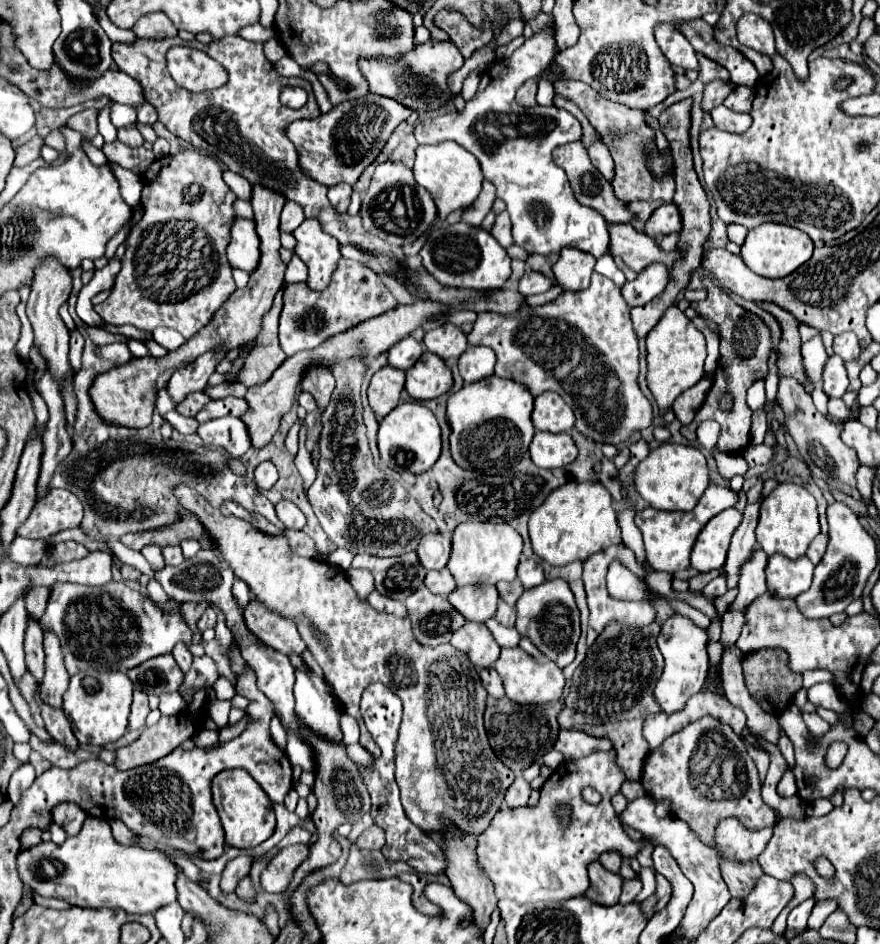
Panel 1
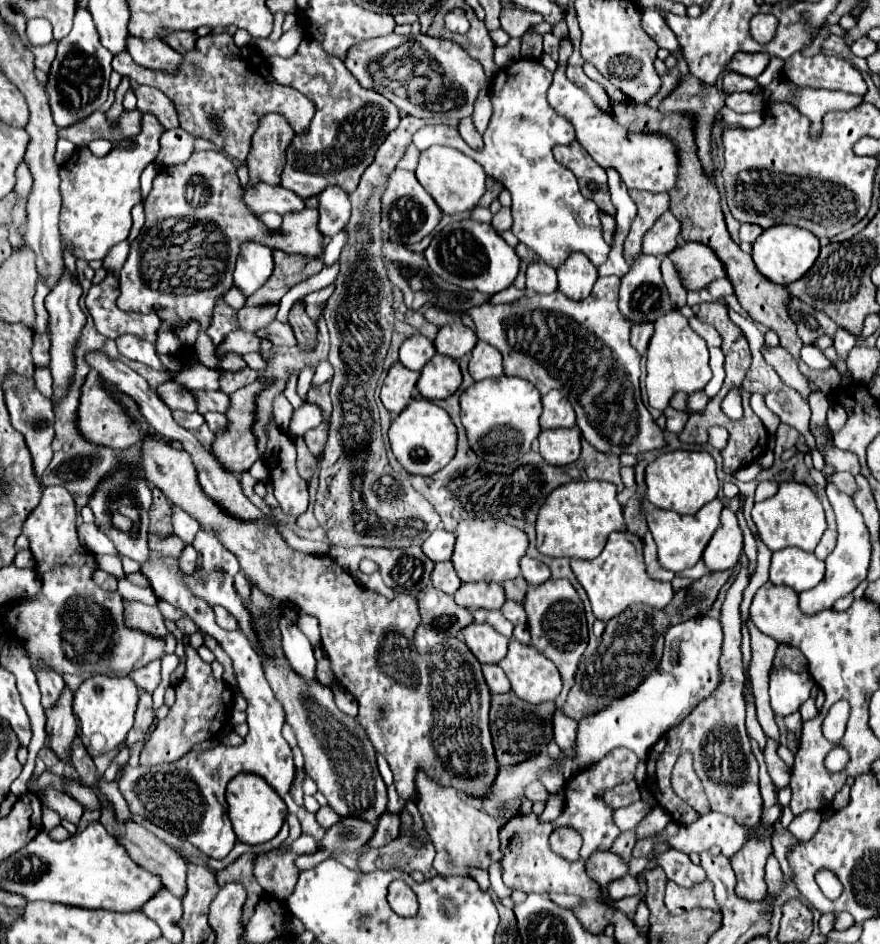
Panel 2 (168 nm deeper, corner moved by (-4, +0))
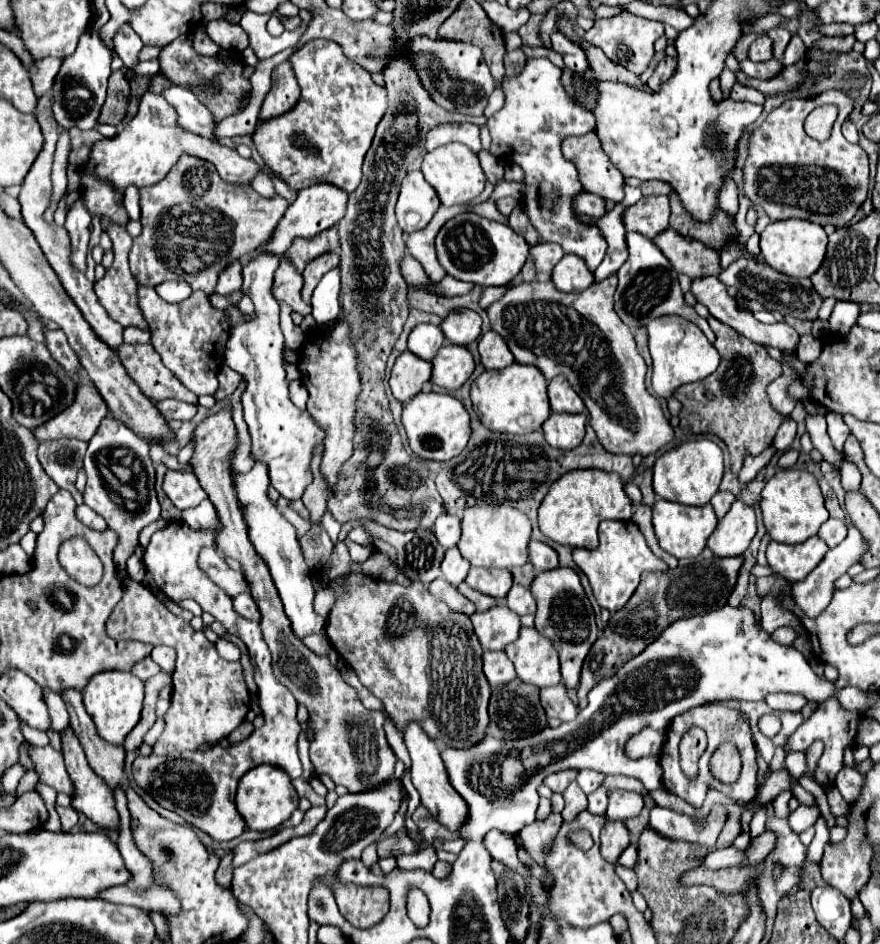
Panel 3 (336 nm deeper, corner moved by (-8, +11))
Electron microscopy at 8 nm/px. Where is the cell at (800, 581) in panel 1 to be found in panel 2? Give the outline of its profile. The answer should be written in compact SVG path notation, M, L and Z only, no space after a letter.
M780 549L772 555L770 581L792 587L796 593L816 587L824 577L824 561L802 549Z

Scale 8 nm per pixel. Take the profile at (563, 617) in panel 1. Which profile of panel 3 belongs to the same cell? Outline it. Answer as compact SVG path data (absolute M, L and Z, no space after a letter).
M554 568L548 572L540 572L534 578L530 592L536 598L536 606L538 606L536 628L558 650L564 684L568 688L576 688L582 662L584 662L588 650L592 648L592 644L596 642L596 632L598 632L596 620L594 620L594 610L590 606L590 600L584 594L580 578L572 568Z

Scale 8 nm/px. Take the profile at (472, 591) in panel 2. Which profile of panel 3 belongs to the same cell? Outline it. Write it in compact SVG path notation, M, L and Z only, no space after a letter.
M472 568L466 576L466 584L492 598L504 598L512 586L512 574L498 568Z

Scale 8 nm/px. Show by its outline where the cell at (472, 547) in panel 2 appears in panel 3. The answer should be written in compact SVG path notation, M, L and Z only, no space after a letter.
M472 506L462 516L462 538L458 542L460 554L470 560L472 566L482 568L512 568L528 562L530 520L526 514L512 506Z

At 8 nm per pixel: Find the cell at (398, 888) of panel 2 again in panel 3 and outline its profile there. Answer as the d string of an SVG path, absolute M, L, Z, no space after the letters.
M419 889L408 890L408 916L410 920L418 926L418 928L424 928L428 924L428 914L430 914L430 906L428 906L428 900L424 896L424 892L420 892Z

